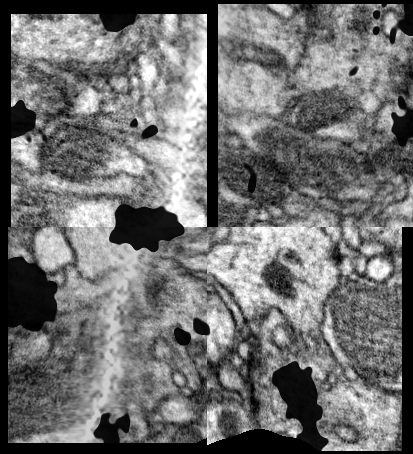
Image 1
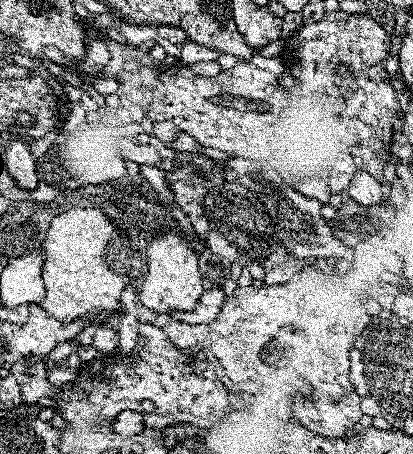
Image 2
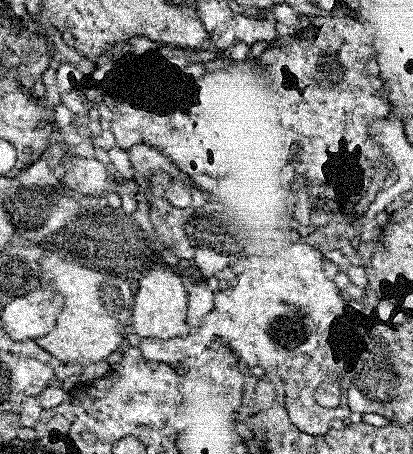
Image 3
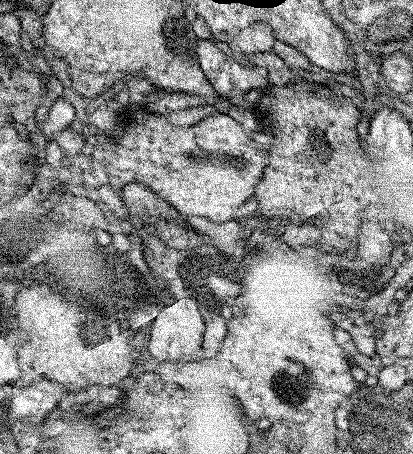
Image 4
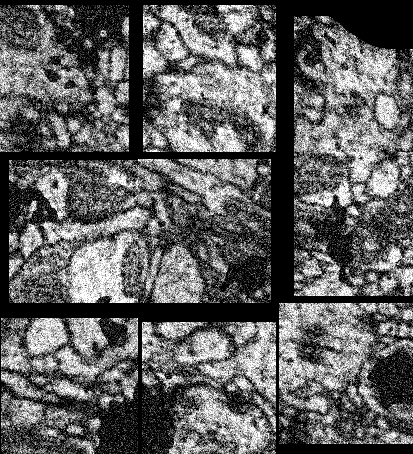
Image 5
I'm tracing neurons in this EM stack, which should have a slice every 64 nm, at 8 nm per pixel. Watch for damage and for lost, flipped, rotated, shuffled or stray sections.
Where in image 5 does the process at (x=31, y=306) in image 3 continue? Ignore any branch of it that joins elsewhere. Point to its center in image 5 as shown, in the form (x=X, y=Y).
(x=47, y=334)

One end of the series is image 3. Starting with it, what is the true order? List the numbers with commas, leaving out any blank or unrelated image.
3, 4, 2, 1, 5

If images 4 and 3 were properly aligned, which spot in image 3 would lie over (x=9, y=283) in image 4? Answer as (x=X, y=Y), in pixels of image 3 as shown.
(x=30, y=248)

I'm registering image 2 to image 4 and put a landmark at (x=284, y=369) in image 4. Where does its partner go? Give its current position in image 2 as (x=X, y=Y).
(x=278, y=337)

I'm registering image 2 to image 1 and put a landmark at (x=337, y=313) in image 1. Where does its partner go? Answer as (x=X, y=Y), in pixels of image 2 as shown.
(x=366, y=357)

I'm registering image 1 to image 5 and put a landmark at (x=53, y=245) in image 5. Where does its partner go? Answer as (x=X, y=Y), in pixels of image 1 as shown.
(x=35, y=189)

